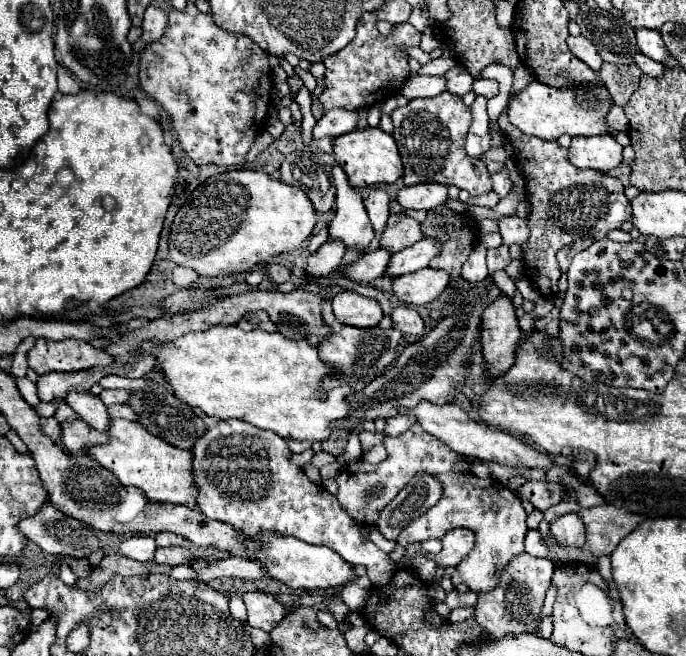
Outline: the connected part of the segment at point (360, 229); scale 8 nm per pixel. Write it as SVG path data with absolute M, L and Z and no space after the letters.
M320 151L318 157L332 167L332 177L336 185L336 213L328 227L330 237L344 241L346 247L366 249L374 239L374 229L368 219L360 191L348 185L342 167L334 163L334 157L330 153Z

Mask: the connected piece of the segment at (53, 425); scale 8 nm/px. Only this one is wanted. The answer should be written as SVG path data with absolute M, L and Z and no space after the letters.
M54 417L40 419L40 429L42 429L42 433L46 437L50 437L52 441L58 441L58 437L60 437L60 423Z

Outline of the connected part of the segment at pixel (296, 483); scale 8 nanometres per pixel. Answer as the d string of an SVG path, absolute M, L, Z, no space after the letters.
M236 419L218 421L192 447L196 509L252 537L272 531L284 537L292 535L310 545L326 545L350 565L366 565L374 589L388 585L396 565L372 541L360 539L360 525L340 509L336 495L312 483L302 467L292 463L290 455L288 441L272 431Z

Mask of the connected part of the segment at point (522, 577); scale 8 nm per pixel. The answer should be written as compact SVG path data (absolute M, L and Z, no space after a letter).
M528 553L514 557L508 563L508 567L502 571L500 585L496 585L496 589L492 593L478 595L478 603L474 609L476 623L492 637L534 631L534 627L538 627L538 615L542 611L544 595L550 587L552 573L554 573L554 563L550 559L532 557Z

